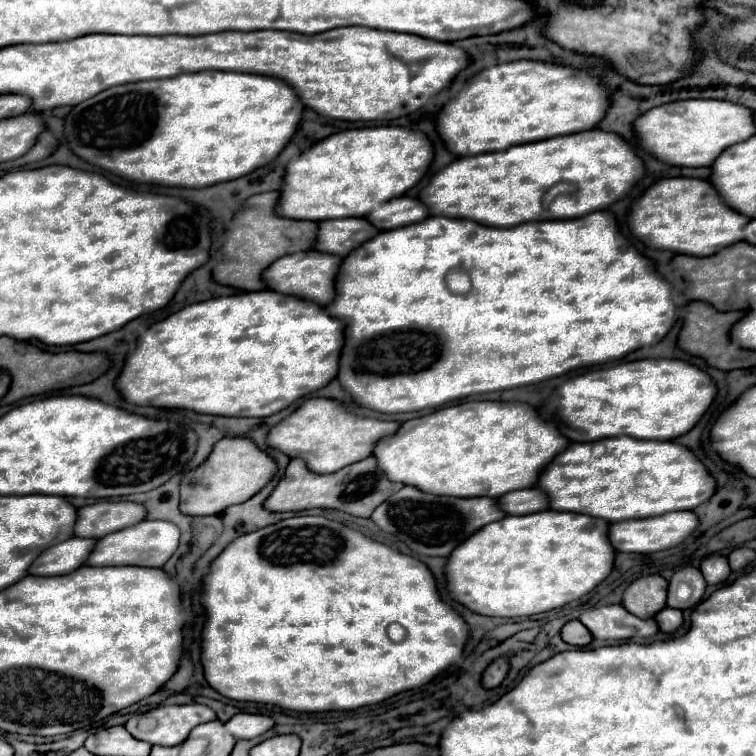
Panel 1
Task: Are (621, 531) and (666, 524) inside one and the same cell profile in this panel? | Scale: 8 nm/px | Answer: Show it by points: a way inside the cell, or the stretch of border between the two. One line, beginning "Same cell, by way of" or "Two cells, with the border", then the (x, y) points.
Same cell, by way of (625, 533), (631, 528)

